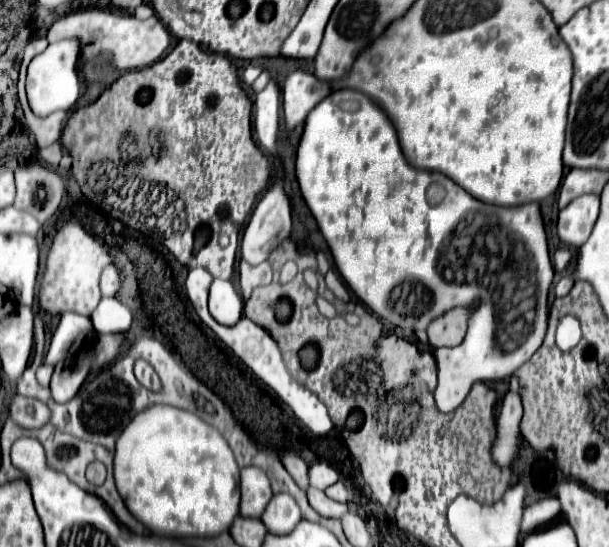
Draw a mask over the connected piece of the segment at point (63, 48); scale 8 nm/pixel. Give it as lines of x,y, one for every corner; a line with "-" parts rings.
75,39
59,41
49,45
43,53
33,57
27,69
27,99
31,105
31,111
35,115
51,115
53,111
67,111
75,107
79,95
81,95
81,83
77,75
77,59
79,59
79,43

